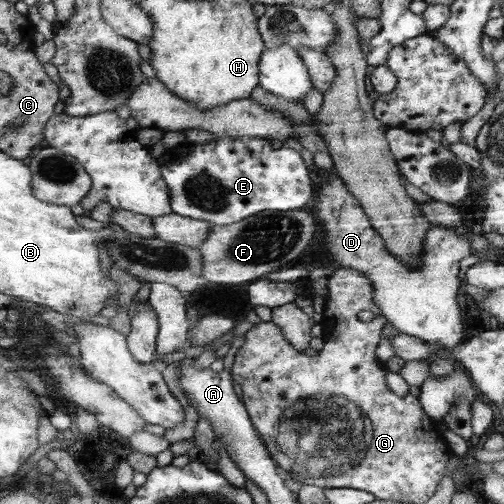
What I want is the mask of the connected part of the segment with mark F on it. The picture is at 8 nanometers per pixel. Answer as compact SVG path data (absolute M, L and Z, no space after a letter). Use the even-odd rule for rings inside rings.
M307 209L265 210L240 222L228 226L212 224L211 228L209 238L198 247L204 258L203 276L215 284L244 284L266 278L296 260L316 234L316 216Z

